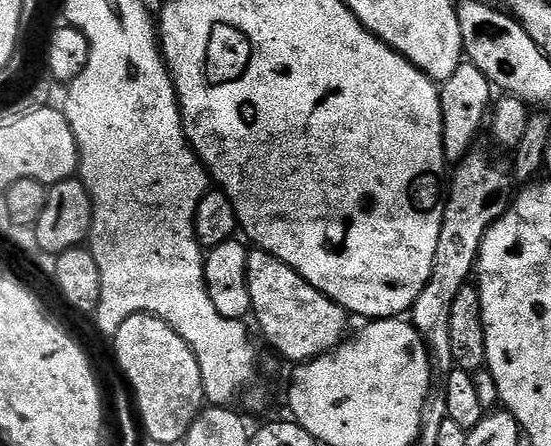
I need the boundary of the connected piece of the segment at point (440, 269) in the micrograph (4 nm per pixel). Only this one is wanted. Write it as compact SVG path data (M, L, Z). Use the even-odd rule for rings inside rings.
M471 150L453 168L454 184L451 187L449 184L444 195L440 242L436 244L436 258L432 261L432 277L428 277L428 285L420 289L420 297L416 297L414 306L408 312L409 322L414 324L430 350L433 374L439 377L455 370L452 348L448 346L452 342L448 324L452 322L452 304L456 301L456 293L471 282L478 265L480 245L490 226L510 206L516 187L512 167L507 160L505 163L502 159L493 159L488 152L478 150Z

